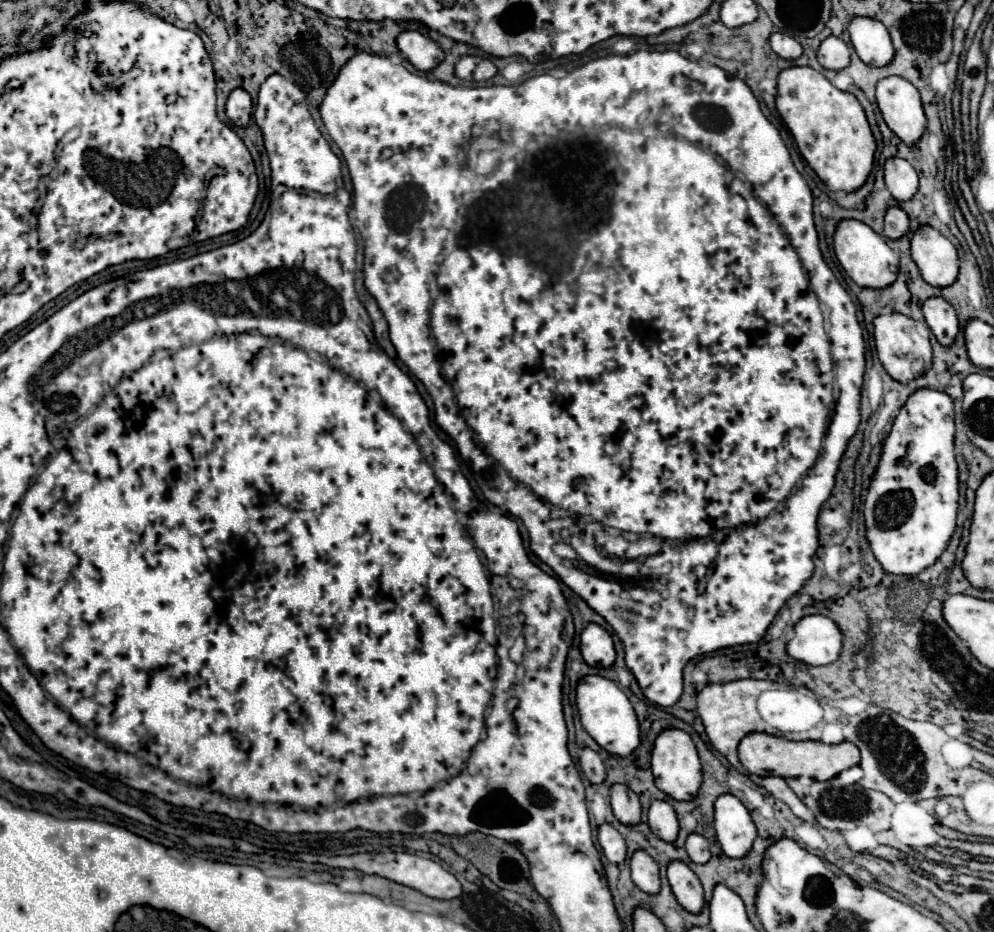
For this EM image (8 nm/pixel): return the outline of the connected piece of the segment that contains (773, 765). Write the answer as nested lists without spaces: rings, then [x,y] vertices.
[[[752,732],[744,736],[744,740],[740,742],[738,758],[742,766],[756,776],[782,776],[782,778],[808,776],[814,780],[830,780],[842,770],[856,766],[860,762],[860,750],[852,742],[840,742],[840,744],[824,744],[812,740],[792,742],[786,738]]]

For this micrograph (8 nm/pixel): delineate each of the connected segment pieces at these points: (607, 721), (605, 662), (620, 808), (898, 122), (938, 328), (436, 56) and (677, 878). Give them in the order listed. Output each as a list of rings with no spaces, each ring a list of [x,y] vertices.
[[[586,676],[576,688],[576,706],[586,732],[600,748],[614,756],[630,756],[640,744],[640,724],[628,696],[608,678]]]
[[[588,624],[580,636],[580,652],[588,666],[612,668],[616,660],[616,650],[612,636],[598,624]]]
[[[614,784],[610,788],[610,798],[612,798],[614,816],[618,822],[626,826],[634,826],[640,822],[640,816],[642,816],[640,800],[626,784]]]
[[[898,76],[880,80],[876,86],[876,102],[884,122],[904,144],[914,146],[922,138],[926,132],[926,116],[920,94],[908,80],[900,80]]]
[[[932,298],[924,302],[924,318],[942,346],[952,346],[956,334],[960,332],[960,322],[954,308],[944,298]]]
[[[416,30],[402,32],[396,38],[396,46],[402,52],[402,56],[406,56],[408,62],[420,72],[430,72],[444,60],[442,48]]]
[[[672,862],[668,866],[668,882],[672,886],[672,892],[680,906],[688,910],[690,914],[700,914],[704,906],[704,888],[698,880],[698,876],[684,864],[684,862]]]

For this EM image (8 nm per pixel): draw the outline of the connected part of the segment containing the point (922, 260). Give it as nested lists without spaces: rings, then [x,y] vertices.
[[[922,226],[912,236],[912,260],[930,286],[946,288],[958,278],[958,254],[954,244],[930,226]]]

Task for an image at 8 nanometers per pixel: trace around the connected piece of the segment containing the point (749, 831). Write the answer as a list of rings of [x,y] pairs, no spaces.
[[[732,794],[718,796],[714,808],[714,828],[722,852],[728,858],[744,858],[756,840],[756,826],[748,810]]]

